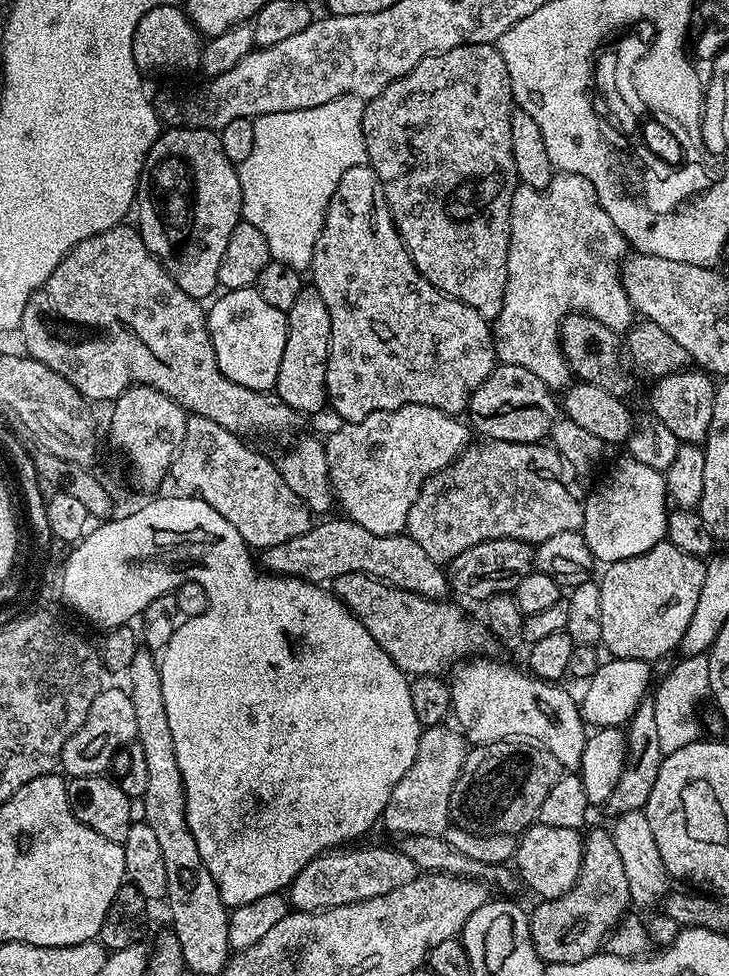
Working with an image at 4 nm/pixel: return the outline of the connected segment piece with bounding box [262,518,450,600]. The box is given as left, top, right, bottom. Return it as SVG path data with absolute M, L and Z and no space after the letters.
M332 518L321 519L324 520L321 524L319 521L298 534L298 538L290 538L290 542L263 549L263 567L277 576L297 576L299 580L309 580L311 584L318 585L334 581L342 574L364 572L375 580L385 580L387 584L416 592L431 600L442 600L449 595L445 569L436 564L434 558L430 558L430 554L426 554L426 550L422 550L422 546L418 546L411 536L379 536L370 534L370 530L350 519L328 519Z

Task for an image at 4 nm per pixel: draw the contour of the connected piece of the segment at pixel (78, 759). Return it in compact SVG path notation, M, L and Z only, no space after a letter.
M101 687L98 698L94 698L94 702L90 702L90 714L86 714L86 722L82 722L82 726L78 726L78 730L74 734L70 734L70 738L66 738L66 742L60 751L59 767L62 769L63 775L68 778L98 776L107 773L109 771L107 768L111 766L112 759L116 756L116 751L120 747L121 751L125 746L133 743L135 739L136 719L134 718L134 702L130 702L127 691L123 687Z

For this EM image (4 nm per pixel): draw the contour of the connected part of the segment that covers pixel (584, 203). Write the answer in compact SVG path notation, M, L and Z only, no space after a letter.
M556 172L550 186L531 188L520 184L510 206L510 250L506 298L494 321L494 339L499 363L526 366L553 390L564 390L574 377L560 345L560 323L572 312L594 318L617 334L627 333L634 323L634 309L620 280L620 265L630 245L600 205L596 188L582 174Z

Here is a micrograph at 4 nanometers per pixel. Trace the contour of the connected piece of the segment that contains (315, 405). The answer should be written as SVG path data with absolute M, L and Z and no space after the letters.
M304 286L301 287L294 306L290 306L287 313L286 350L282 354L282 366L278 366L274 395L298 414L316 412L320 407L325 407L328 399L326 370L328 348L332 345L330 310L326 310L326 302L322 302L322 294L318 294L316 288Z

